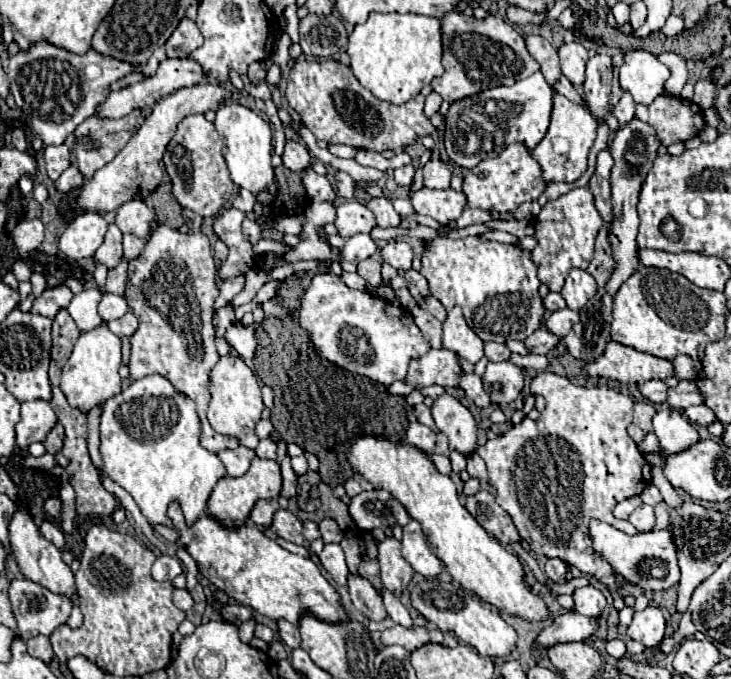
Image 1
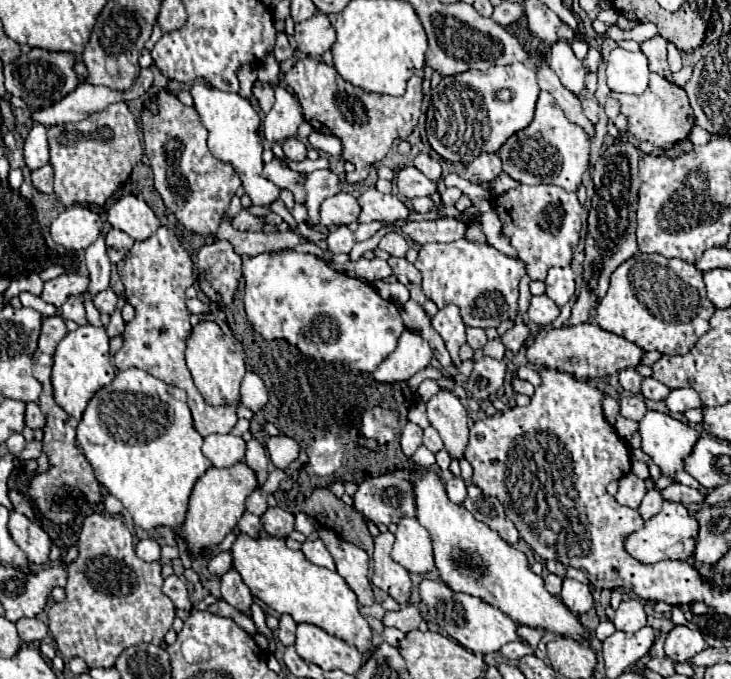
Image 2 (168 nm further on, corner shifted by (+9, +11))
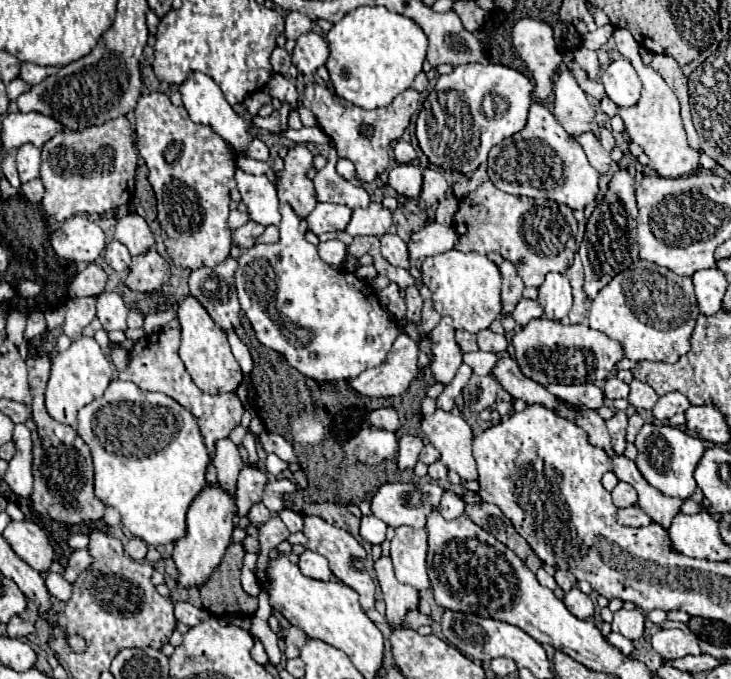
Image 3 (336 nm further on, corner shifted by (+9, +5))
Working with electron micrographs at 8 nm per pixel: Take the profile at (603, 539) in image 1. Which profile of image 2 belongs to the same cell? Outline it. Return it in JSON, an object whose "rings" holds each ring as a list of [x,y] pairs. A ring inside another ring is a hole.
{"rings":[[[664,502],[662,510],[646,522],[644,528],[626,538],[626,550],[644,564],[654,564],[660,560],[690,560],[698,538],[698,520],[690,514],[684,504]]]}

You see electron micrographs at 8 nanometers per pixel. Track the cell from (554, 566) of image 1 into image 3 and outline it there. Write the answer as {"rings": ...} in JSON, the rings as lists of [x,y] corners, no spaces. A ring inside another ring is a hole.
{"rings":[[[556,570],[554,578],[556,578],[556,584],[558,584],[564,592],[568,592],[570,588],[574,588],[574,586],[576,586],[576,582],[578,582],[570,572],[564,572],[564,570]]]}

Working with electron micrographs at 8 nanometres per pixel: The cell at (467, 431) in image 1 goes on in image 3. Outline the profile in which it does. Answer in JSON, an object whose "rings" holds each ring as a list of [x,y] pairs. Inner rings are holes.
{"rings":[[[436,410],[422,418],[424,436],[440,450],[440,462],[460,474],[462,480],[476,480],[476,462],[472,456],[472,428],[460,414]]]}

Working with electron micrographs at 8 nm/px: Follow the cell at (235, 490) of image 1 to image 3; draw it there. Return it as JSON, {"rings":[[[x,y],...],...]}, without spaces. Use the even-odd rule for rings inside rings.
{"rings":[[[208,484],[202,488],[202,492],[194,498],[194,502],[188,508],[188,532],[182,540],[174,544],[174,562],[180,572],[180,586],[200,586],[206,582],[206,578],[212,574],[212,570],[220,564],[234,530],[234,516],[236,516],[236,496],[228,494],[220,484]]]}

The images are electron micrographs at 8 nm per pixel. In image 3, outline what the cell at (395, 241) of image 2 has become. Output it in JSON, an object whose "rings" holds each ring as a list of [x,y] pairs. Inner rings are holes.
{"rings":[[[384,234],[384,236],[380,236],[380,244],[382,244],[382,256],[390,264],[402,266],[402,268],[410,268],[406,242],[398,234]]]}

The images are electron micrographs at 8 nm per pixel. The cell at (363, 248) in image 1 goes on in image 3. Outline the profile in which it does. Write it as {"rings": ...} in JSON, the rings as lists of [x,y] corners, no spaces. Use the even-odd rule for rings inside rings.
{"rings":[[[328,240],[328,242],[318,244],[318,254],[326,264],[340,266],[348,254],[346,250],[348,250],[348,246],[342,240]]]}

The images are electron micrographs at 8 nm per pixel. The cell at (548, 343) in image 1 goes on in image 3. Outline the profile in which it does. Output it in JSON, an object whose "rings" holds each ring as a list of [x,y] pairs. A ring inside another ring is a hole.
{"rings":[[[480,330],[478,332],[478,346],[480,350],[484,352],[494,352],[494,354],[500,354],[500,352],[506,352],[510,342],[506,340],[504,334],[494,334],[492,330]]]}

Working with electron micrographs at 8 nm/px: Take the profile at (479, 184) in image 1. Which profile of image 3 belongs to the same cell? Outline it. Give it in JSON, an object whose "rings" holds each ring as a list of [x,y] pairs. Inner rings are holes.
{"rings":[[[452,196],[443,200],[435,212],[435,222],[439,224],[452,225],[453,215],[458,208],[458,200]]]}

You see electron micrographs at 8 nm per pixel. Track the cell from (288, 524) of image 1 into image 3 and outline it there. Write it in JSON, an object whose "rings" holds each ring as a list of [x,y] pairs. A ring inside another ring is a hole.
{"rings":[[[272,516],[266,524],[260,526],[260,546],[262,546],[262,552],[258,556],[258,564],[256,564],[256,574],[258,574],[258,580],[264,578],[264,568],[266,568],[266,562],[270,558],[270,552],[280,544],[284,542],[286,538],[290,536],[288,528],[284,526],[284,522],[278,518],[278,516]]]}

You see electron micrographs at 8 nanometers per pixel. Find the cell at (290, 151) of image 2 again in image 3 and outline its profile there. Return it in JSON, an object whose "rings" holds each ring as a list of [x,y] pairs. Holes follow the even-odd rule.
{"rings":[[[294,146],[284,158],[284,172],[280,176],[280,202],[288,202],[300,218],[306,218],[316,202],[314,186],[306,178],[306,172],[312,168],[312,154],[306,146]]]}

